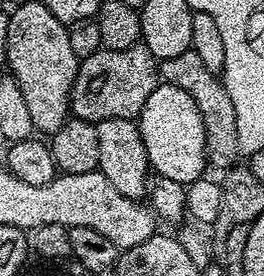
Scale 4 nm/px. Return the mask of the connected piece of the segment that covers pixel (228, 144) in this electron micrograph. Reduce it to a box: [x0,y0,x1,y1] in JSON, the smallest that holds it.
[158,51,240,170]

